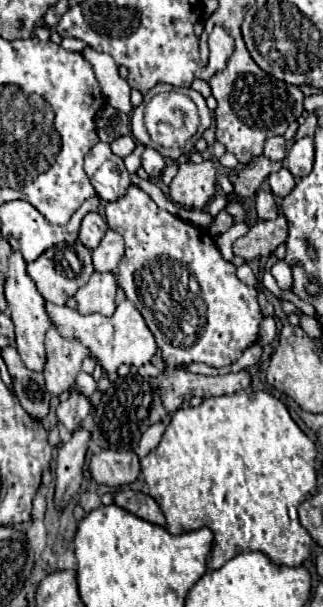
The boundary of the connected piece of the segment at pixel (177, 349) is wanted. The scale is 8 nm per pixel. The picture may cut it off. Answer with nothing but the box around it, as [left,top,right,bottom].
[105,186,263,368]

